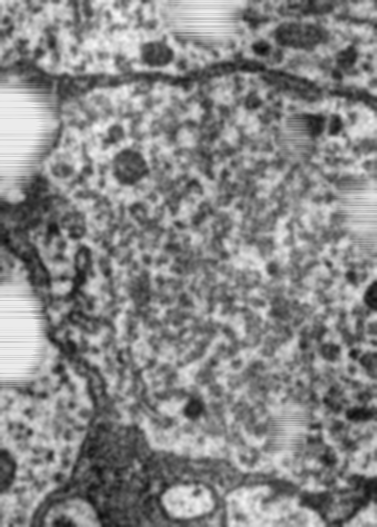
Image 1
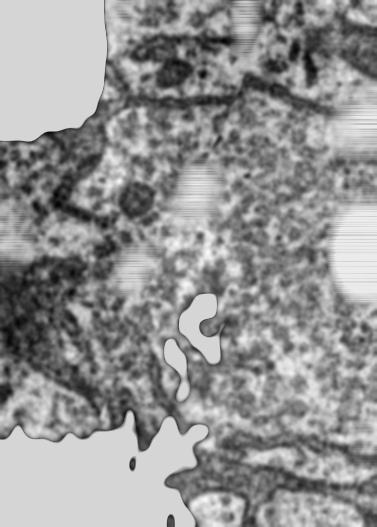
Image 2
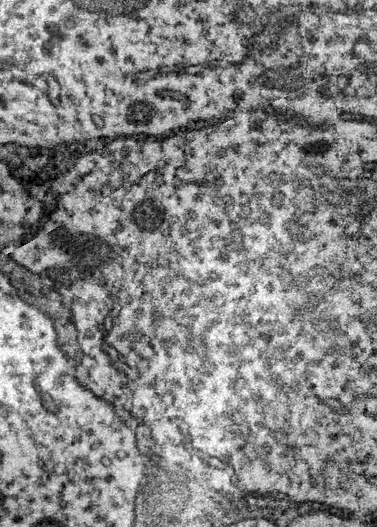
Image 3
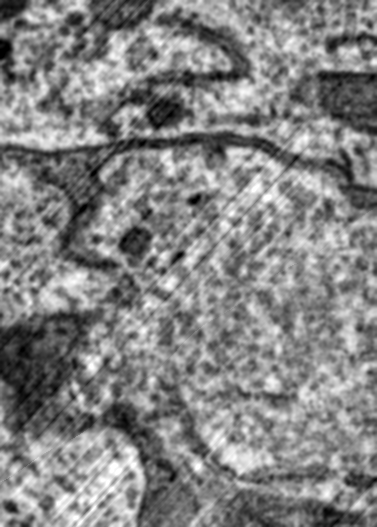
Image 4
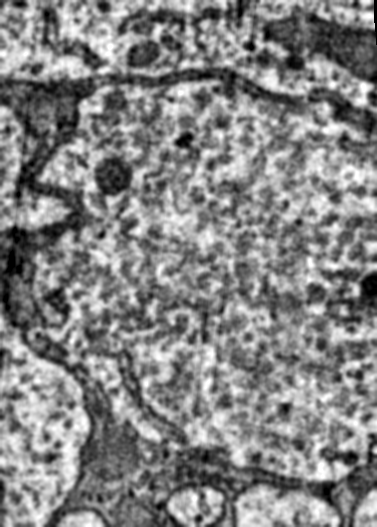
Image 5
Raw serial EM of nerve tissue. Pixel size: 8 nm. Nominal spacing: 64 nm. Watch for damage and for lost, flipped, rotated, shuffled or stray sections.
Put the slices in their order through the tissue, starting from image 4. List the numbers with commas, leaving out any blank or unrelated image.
4, 2, 5, 3, 1

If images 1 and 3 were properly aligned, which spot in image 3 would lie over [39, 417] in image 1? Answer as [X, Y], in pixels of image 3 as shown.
[90, 474]

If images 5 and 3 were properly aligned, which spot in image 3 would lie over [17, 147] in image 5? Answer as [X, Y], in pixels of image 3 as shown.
[26, 208]

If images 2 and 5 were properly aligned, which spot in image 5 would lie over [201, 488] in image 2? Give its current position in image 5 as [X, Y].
[179, 485]

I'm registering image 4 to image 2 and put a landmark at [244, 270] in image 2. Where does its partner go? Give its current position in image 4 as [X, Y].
[266, 311]

